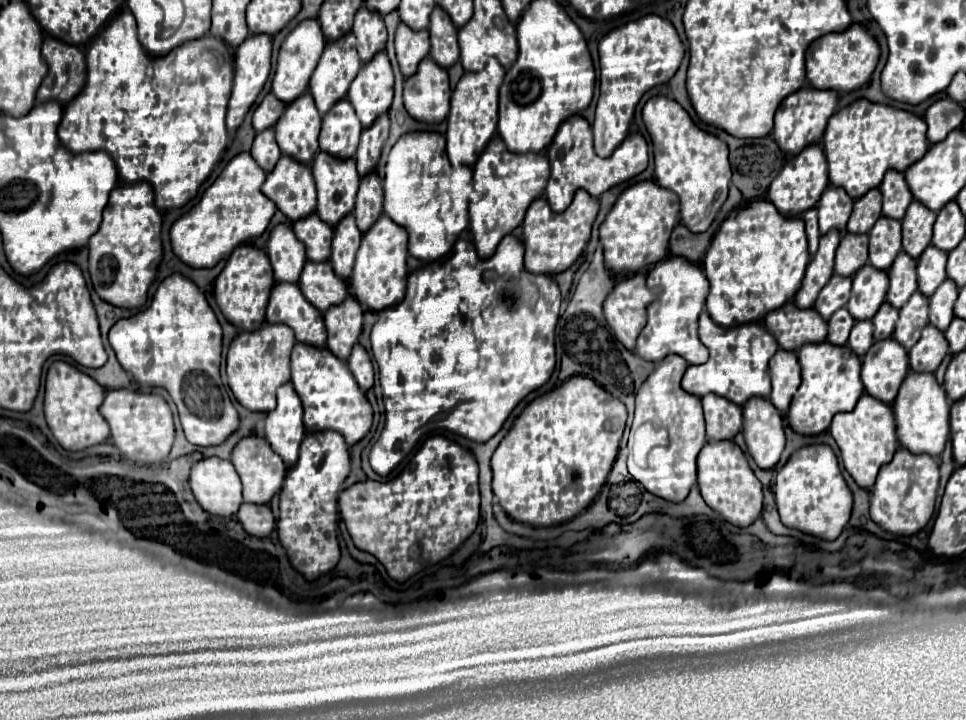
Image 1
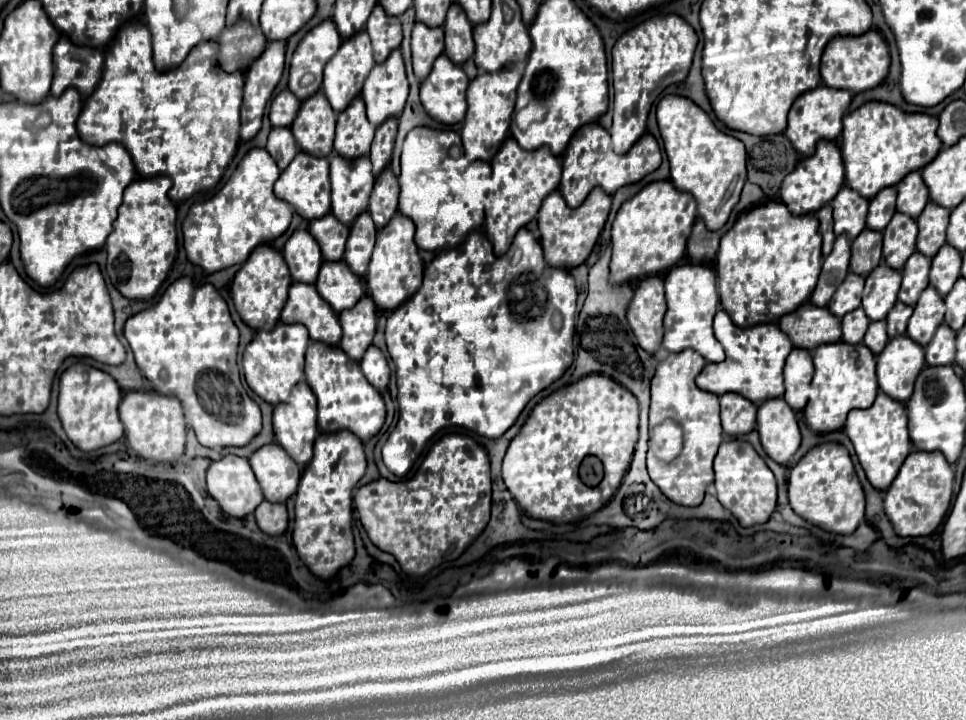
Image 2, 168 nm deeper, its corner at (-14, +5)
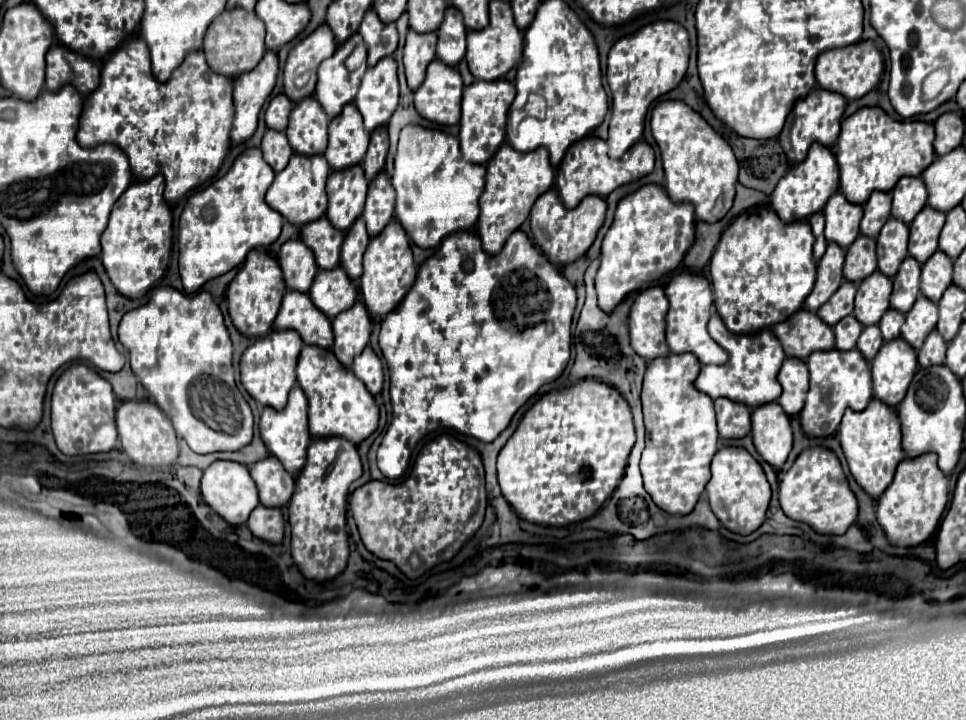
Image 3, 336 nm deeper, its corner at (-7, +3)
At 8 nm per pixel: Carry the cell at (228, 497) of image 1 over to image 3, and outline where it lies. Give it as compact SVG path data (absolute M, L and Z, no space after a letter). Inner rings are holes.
M215 461L215 463L211 463L203 471L201 493L203 493L203 501L231 525L245 523L249 513L259 505L255 481L251 479L247 467L241 465L241 463L235 463L235 461Z

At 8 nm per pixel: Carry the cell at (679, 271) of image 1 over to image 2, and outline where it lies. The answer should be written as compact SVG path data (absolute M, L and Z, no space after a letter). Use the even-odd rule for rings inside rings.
M676 265L668 271L664 283L666 283L668 311L664 317L666 333L664 333L662 347L666 351L674 351L674 353L680 353L684 349L694 349L708 363L724 361L724 357L726 357L724 349L712 331L712 319L718 311L716 273L704 265Z

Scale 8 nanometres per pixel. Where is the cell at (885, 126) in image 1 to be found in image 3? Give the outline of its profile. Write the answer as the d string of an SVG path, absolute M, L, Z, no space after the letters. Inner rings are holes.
M863 107L841 123L837 141L837 163L841 193L849 201L863 205L873 191L891 191L899 177L921 175L935 159L935 131L923 121L895 121L879 107Z

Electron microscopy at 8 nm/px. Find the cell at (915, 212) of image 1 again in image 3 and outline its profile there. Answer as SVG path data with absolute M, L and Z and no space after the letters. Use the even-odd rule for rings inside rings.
M925 205L913 219L909 235L909 255L919 263L925 263L937 251L937 239L945 225L945 213Z

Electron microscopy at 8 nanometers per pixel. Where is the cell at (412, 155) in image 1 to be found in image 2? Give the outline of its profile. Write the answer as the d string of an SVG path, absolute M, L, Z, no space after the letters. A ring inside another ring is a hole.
M414 127L402 147L400 173L400 213L416 225L416 245L424 251L442 251L460 245L470 231L484 221L486 181L490 167L482 165L482 173L468 171L470 161L462 151L460 135L454 131L438 131L430 127Z

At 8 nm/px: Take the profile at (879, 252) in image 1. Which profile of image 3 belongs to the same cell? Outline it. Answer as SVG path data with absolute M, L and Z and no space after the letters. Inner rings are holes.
M891 217L879 237L877 237L877 259L879 259L879 271L887 277L893 277L901 265L901 261L907 257L907 239L909 239L909 227L901 221Z

